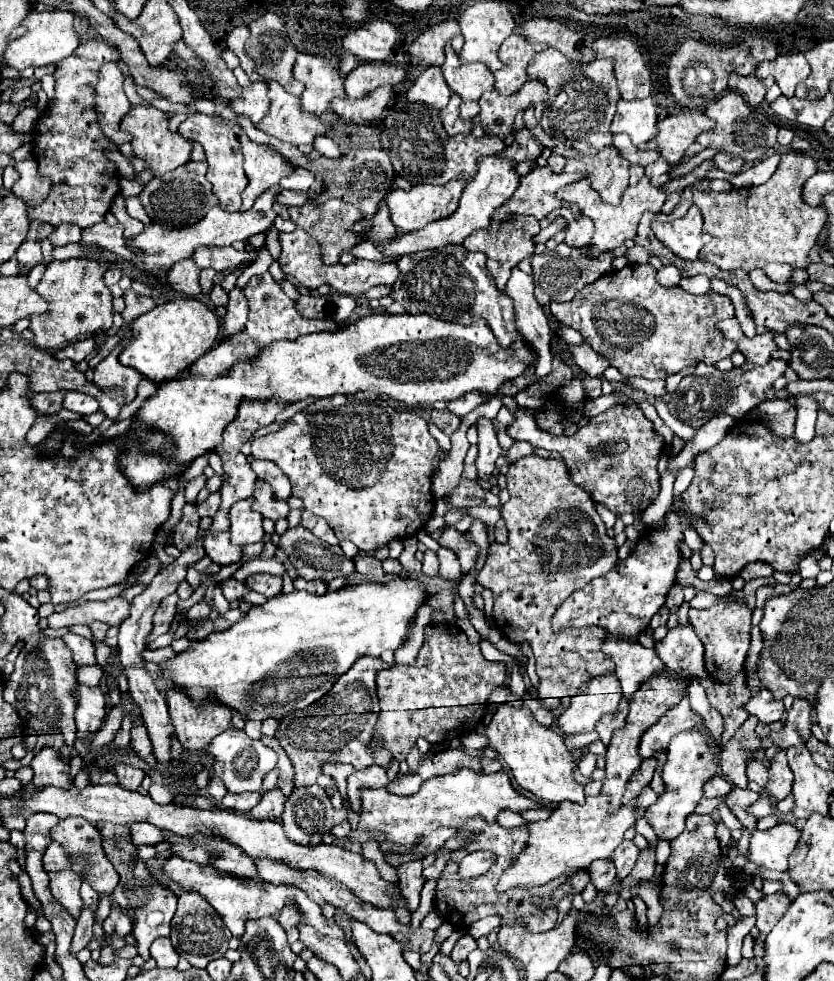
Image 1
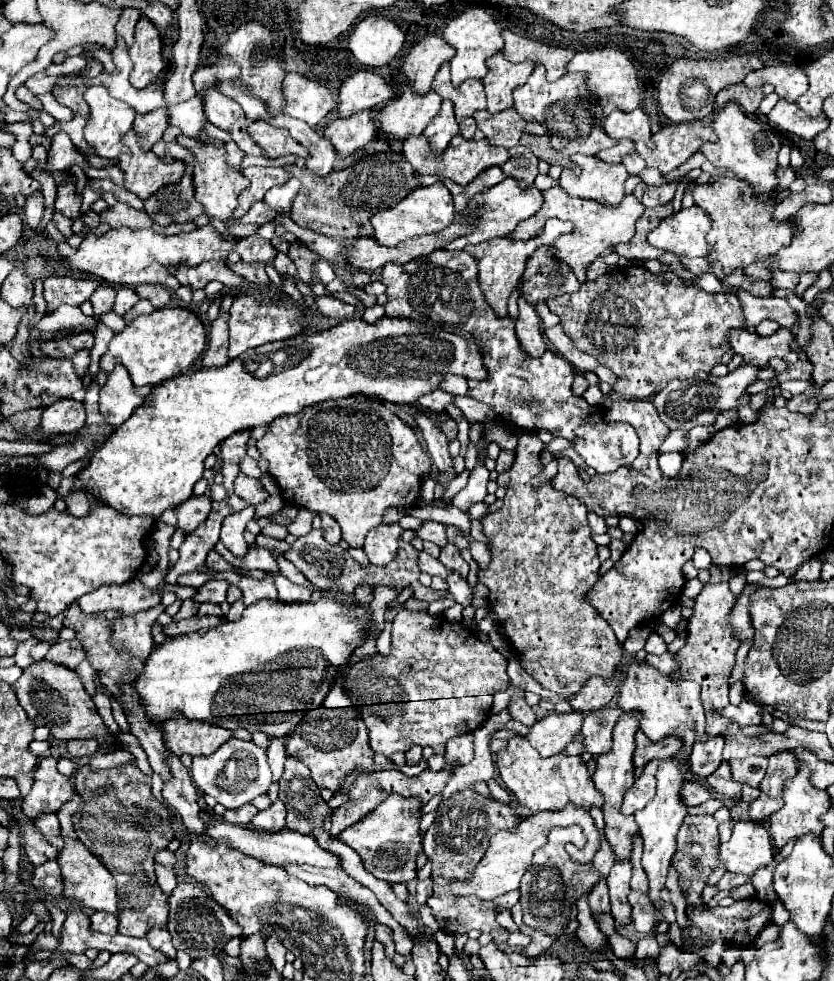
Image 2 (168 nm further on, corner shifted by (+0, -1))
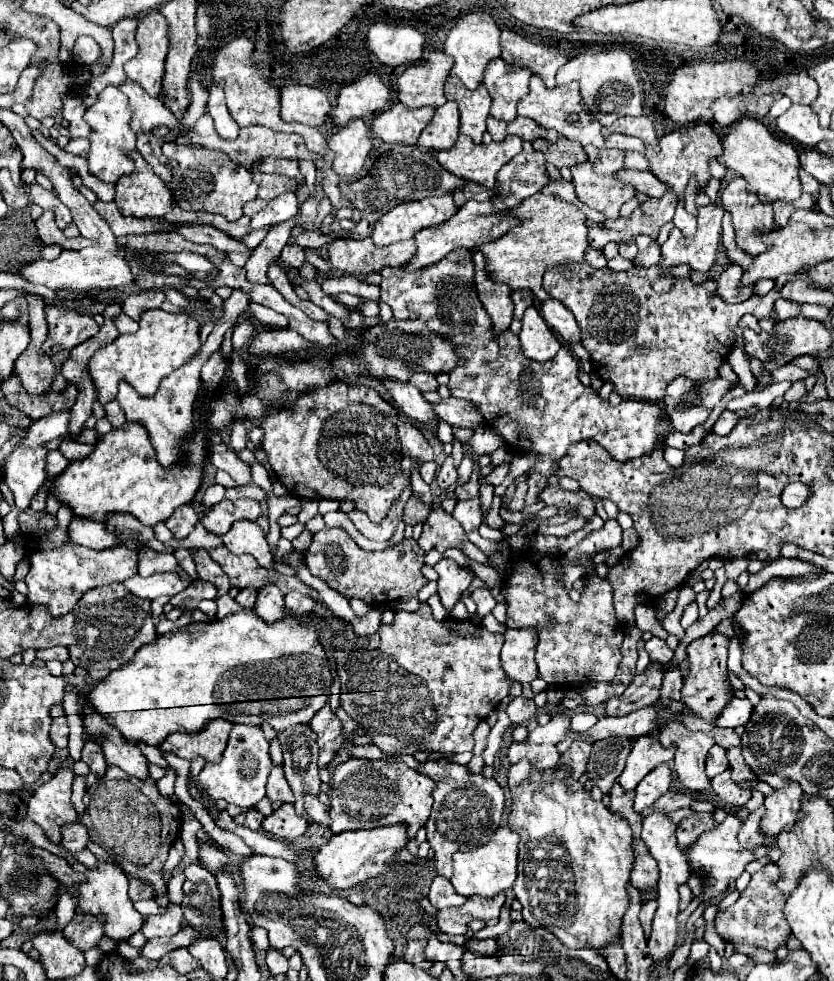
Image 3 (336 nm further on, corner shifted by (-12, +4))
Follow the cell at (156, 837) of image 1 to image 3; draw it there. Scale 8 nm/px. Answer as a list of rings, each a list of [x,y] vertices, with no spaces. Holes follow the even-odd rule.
[[[173,869],[171,879],[169,879],[169,885],[167,885],[167,897],[169,897],[169,901],[175,903],[175,905],[181,905],[181,903],[183,903],[183,897],[185,897],[181,885],[183,885],[183,871]]]

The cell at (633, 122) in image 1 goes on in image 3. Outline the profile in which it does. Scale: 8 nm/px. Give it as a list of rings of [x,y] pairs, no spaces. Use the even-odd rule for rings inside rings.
[[[639,115],[639,117],[619,117],[613,125],[603,129],[603,135],[613,135],[613,133],[639,137],[639,139],[643,139],[645,145],[651,145],[651,147],[657,145],[655,127],[653,127],[651,119],[645,117],[645,115]]]

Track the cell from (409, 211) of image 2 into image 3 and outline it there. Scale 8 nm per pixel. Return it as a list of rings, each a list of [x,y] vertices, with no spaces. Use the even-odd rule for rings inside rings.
[[[445,193],[441,197],[429,197],[423,201],[409,201],[387,211],[371,231],[371,239],[377,247],[387,247],[397,241],[411,239],[419,229],[441,225],[457,213],[453,195]]]

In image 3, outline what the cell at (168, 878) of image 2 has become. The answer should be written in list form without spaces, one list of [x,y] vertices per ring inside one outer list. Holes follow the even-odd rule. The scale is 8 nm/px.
[[[169,905],[165,913],[161,915],[151,915],[145,919],[141,933],[151,939],[151,937],[171,937],[179,931],[179,925],[183,925],[183,909],[179,905]]]

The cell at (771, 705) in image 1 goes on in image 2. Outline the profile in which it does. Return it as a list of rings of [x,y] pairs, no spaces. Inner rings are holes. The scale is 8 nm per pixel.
[[[743,698],[739,706],[725,706],[723,708],[723,716],[735,720],[739,726],[747,726],[747,724],[761,724],[763,720],[763,706],[759,706],[755,700],[751,698]]]

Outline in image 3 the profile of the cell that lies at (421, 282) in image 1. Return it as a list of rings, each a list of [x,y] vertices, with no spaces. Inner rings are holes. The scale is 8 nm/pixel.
[[[457,249],[455,253],[449,253],[439,265],[431,265],[431,269],[419,269],[419,273],[403,273],[399,267],[383,267],[381,271],[381,301],[387,303],[393,311],[393,319],[423,319],[429,327],[429,331],[441,335],[443,339],[449,339],[455,345],[455,353],[459,361],[449,371],[449,391],[451,397],[461,397],[465,401],[471,401],[477,411],[483,415],[487,427],[491,427],[497,435],[503,437],[503,441],[511,449],[519,449],[523,453],[531,453],[537,457],[535,465],[527,471],[527,495],[525,503],[533,505],[539,501],[541,489],[547,487],[547,479],[559,471],[559,459],[567,453],[567,449],[581,439],[593,439],[603,449],[611,453],[617,461],[629,461],[635,457],[651,455],[659,441],[663,441],[671,433],[671,423],[667,413],[651,401],[621,401],[619,405],[609,405],[607,399],[601,399],[595,393],[585,393],[583,383],[579,381],[579,361],[573,357],[569,349],[561,349],[551,361],[537,363],[527,361],[523,353],[519,353],[519,337],[511,331],[503,331],[499,337],[491,333],[491,319],[487,317],[487,311],[483,311],[483,305],[479,305],[479,297],[475,293],[473,283],[473,261],[471,251]]]

